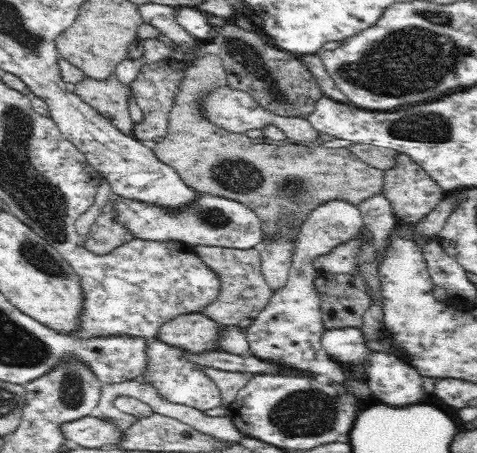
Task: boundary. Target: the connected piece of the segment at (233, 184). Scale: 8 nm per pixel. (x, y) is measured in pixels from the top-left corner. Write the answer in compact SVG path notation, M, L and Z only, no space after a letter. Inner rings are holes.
M206 54L193 61L186 69L182 85L178 87L178 95L169 115L167 135L162 137L160 143L150 144L158 160L176 169L190 188L199 194L229 198L250 206L262 220L265 237L275 237L276 234L282 233L284 227L289 227L291 233L296 233L311 211L330 201L342 201L358 207L364 201L383 194L386 172L365 163L349 147L326 147L325 144L334 141L334 137L319 133L318 141L303 145L288 138L284 141L268 141L265 138L252 140L245 135L234 135L226 129L210 125L206 115L203 115L200 102L212 89L228 84L226 69L218 54Z

